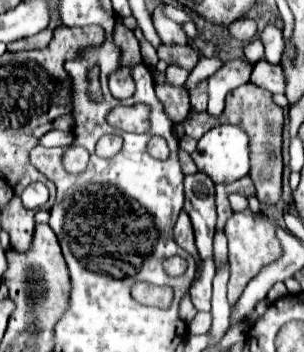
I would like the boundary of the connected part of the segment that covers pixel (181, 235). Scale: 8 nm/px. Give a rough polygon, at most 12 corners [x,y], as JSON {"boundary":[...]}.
{"boundary":[[180,211],[174,227],[174,239],[186,251],[192,251],[194,247],[194,229],[186,211]]}

